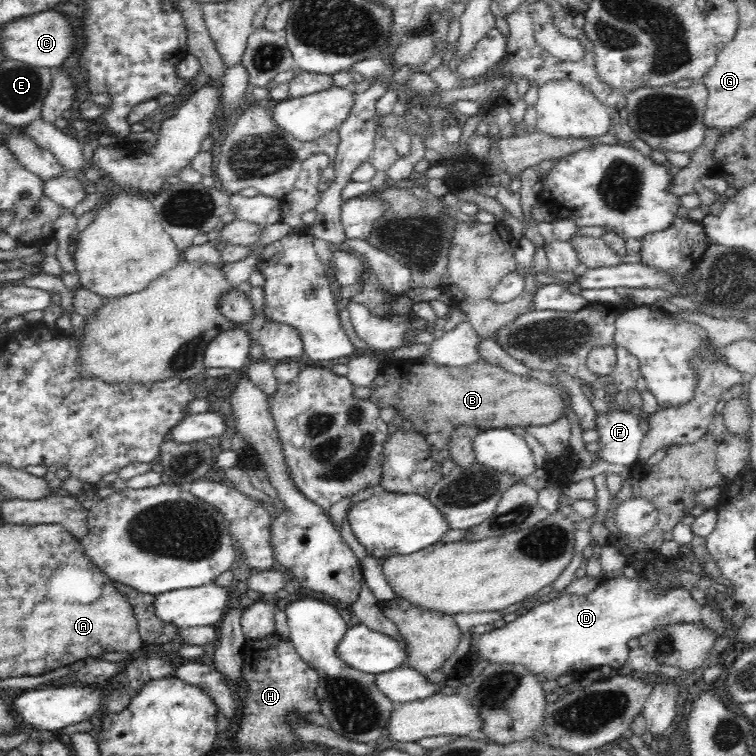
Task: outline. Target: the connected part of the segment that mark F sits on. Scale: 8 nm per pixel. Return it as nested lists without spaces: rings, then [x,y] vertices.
[[[614,404],[606,416],[596,417],[600,451],[595,456],[609,464],[631,468],[637,461],[644,432],[632,412],[620,412]]]

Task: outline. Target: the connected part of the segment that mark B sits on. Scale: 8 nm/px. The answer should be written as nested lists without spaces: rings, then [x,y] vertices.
[[[426,358],[401,361],[390,359],[384,368],[379,368],[378,376],[370,384],[370,398],[378,407],[394,407],[405,420],[410,420],[412,428],[420,432],[429,444],[432,458],[442,464],[449,456],[449,438],[455,427],[463,424],[480,426],[483,429],[513,426],[546,426],[558,420],[564,414],[562,398],[558,396],[558,388],[542,384],[531,376],[516,375],[496,367],[484,360],[469,366],[448,367],[434,364]]]

